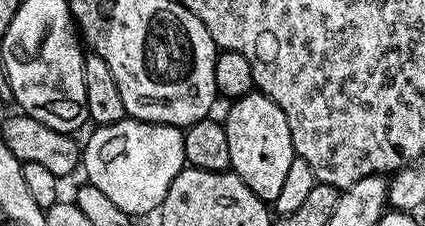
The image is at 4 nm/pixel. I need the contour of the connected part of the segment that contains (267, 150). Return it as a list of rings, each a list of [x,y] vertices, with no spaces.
[[[259,91],[237,97],[229,105],[232,106],[228,109],[228,118],[223,118],[222,124],[230,143],[231,172],[238,174],[246,187],[250,187],[250,191],[265,203],[274,203],[278,191],[282,191],[282,183],[286,183],[286,174],[294,156],[286,115],[282,115],[278,103]]]

